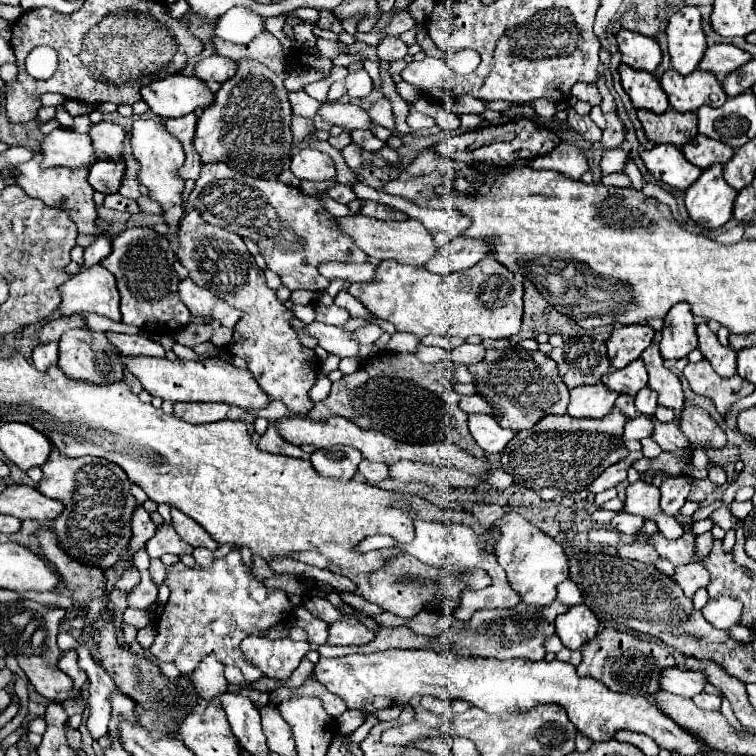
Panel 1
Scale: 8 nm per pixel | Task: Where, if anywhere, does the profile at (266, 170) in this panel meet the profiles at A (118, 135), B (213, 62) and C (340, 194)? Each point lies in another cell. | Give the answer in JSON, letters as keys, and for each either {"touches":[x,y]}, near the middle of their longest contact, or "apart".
{"A":"apart","B":{"touches":[233,74]},"C":"apart"}

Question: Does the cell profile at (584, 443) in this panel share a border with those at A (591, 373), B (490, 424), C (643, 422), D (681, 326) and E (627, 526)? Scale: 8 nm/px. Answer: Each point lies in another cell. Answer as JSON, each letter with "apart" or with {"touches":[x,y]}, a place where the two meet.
{"A":"apart","B":{"touches":[508,442]},"C":{"touches":[623,430]},"D":"apart","E":"apart"}

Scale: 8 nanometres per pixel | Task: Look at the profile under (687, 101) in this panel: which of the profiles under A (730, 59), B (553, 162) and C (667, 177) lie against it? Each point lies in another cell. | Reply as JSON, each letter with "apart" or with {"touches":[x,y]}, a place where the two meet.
{"A":{"touches":[709,72]},"B":"apart","C":"apart"}

